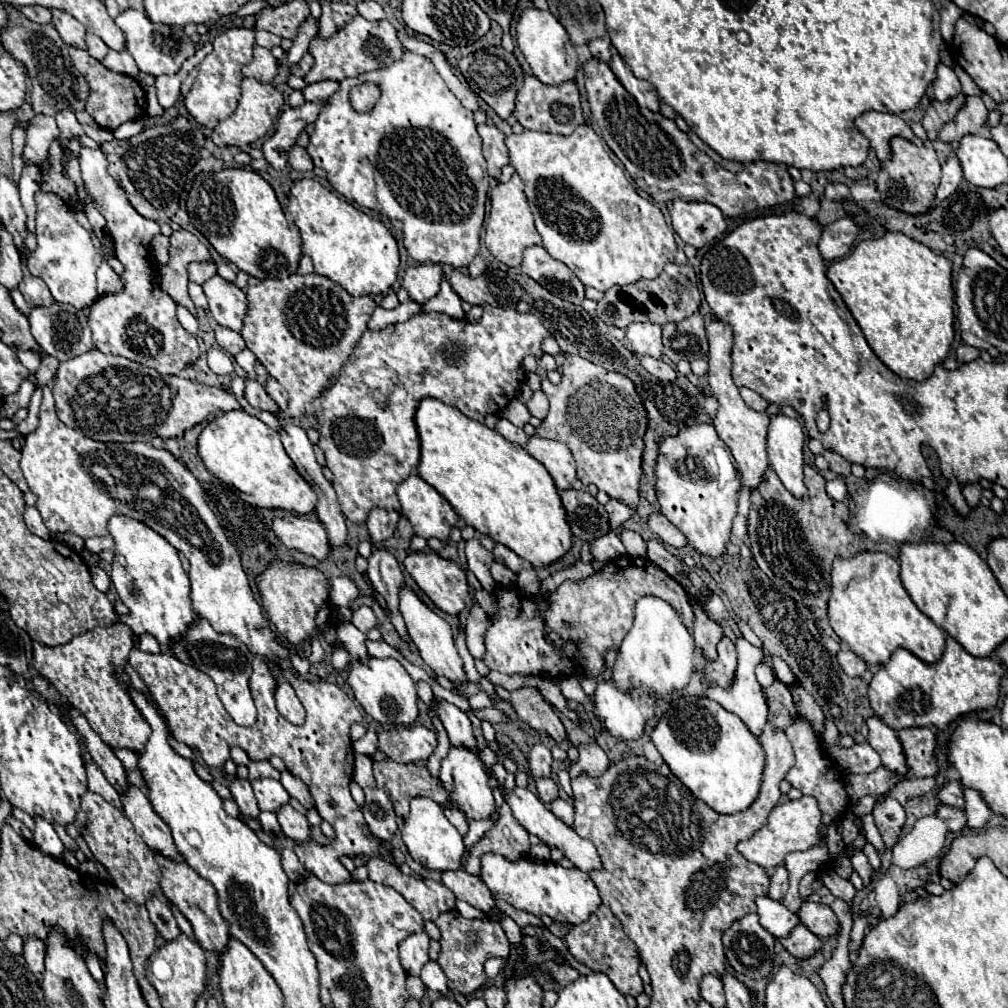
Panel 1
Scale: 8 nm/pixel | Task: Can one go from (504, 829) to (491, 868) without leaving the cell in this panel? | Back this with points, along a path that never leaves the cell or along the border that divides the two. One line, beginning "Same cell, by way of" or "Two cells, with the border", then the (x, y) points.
Two cells, with the border (478, 875), (480, 872), (480, 861), (488, 853), (501, 855), (504, 859), (513, 862), (528, 857)

